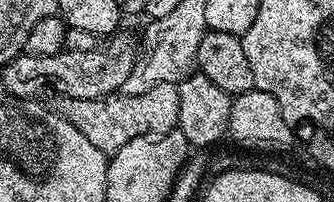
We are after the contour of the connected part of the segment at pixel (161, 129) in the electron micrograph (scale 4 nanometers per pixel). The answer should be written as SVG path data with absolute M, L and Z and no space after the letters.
M171 83L156 85L139 95L118 91L108 97L95 99L75 99L61 95L56 100L56 113L67 119L71 127L78 129L93 146L99 147L99 151L106 155L119 152L136 137L169 133L177 128L179 119L179 91L177 85Z

